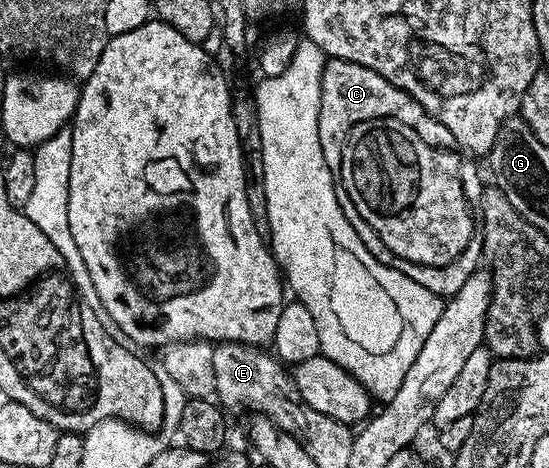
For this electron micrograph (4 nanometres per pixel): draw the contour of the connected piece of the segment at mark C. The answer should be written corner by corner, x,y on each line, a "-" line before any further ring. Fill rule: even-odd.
329,58
325,63
323,76
321,77
319,144
323,148
323,160
327,160
327,168
332,174
337,170
339,148
341,148
341,140
343,140
343,134
345,134
347,126
355,120
367,118
367,116
397,118
399,122
405,124
407,130
411,130
425,144
441,146
451,156
457,156
457,162
461,166
465,164
465,186
467,186
469,198
473,198
475,202
481,202
483,185
481,186
481,178
477,175
476,161
462,150
460,144
455,140
455,136
451,136
447,127
436,122
411,95
395,88
395,84
383,80
383,76
371,72
371,68
363,68
359,64
348,62
342,58

